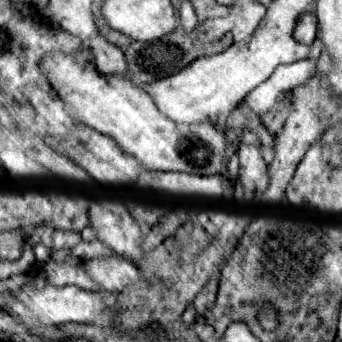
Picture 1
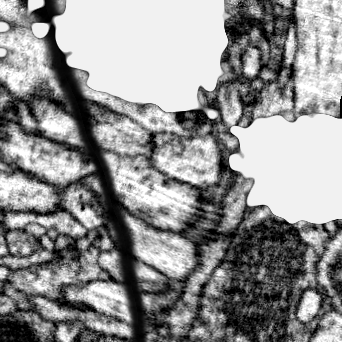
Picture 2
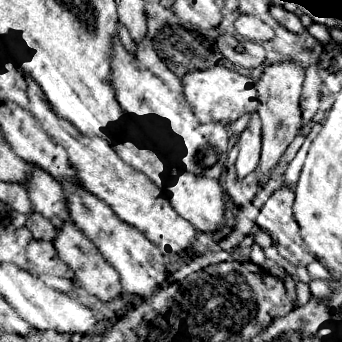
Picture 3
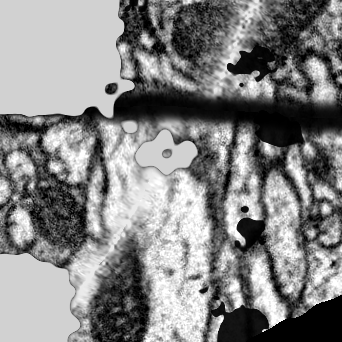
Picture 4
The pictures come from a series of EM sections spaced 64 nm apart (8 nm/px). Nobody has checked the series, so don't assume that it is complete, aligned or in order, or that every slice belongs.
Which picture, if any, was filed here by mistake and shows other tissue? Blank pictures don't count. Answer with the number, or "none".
none

